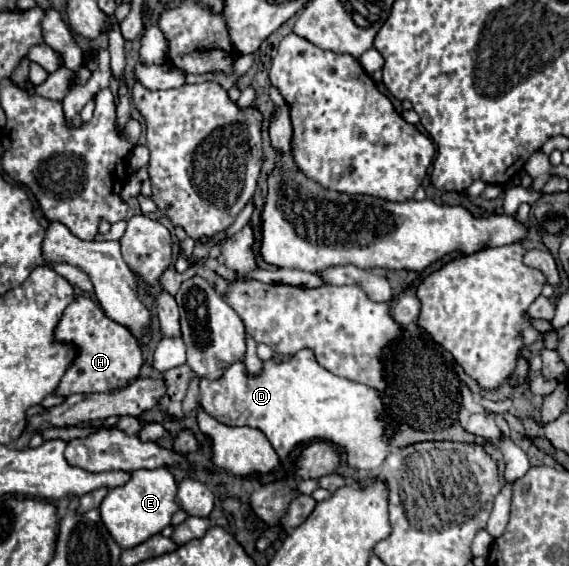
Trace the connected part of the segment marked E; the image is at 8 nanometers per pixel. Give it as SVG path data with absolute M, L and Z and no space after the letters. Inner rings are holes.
M168 467L132 471L132 477L124 485L108 491L100 505L100 515L116 543L124 549L130 549L138 543L144 543L152 535L160 533L166 525L170 525L172 515L180 509L180 505L176 503L176 493L178 483Z

